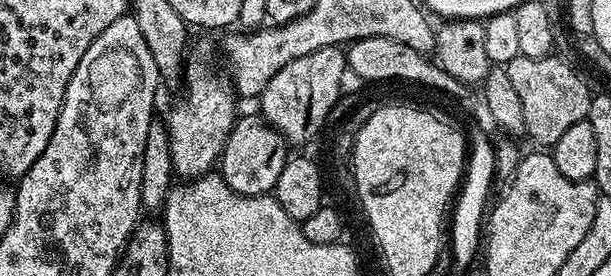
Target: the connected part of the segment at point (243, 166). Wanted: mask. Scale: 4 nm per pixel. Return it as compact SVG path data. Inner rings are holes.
M259 114L237 118L236 124L228 135L224 152L218 160L219 174L224 176L226 185L239 195L267 195L278 181L284 163L290 157L286 140L271 124L264 121Z

